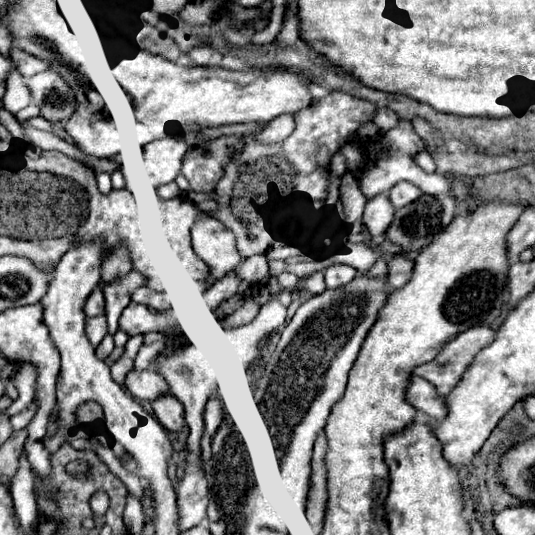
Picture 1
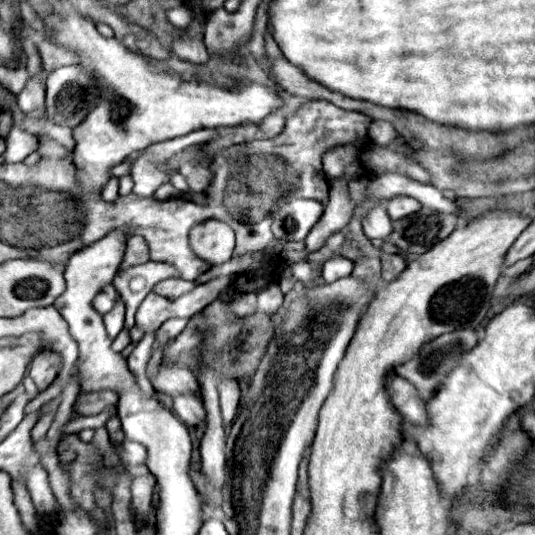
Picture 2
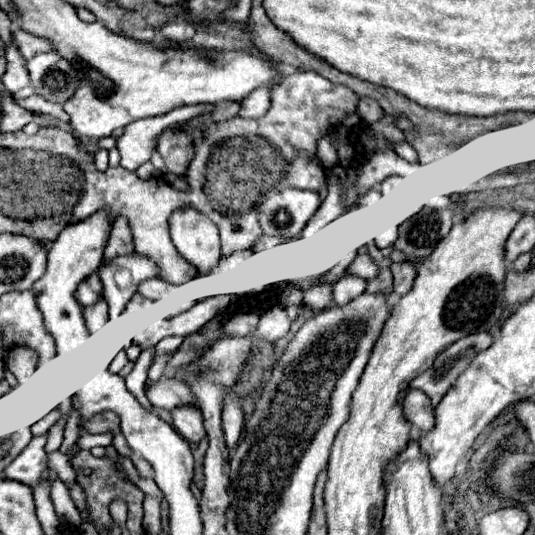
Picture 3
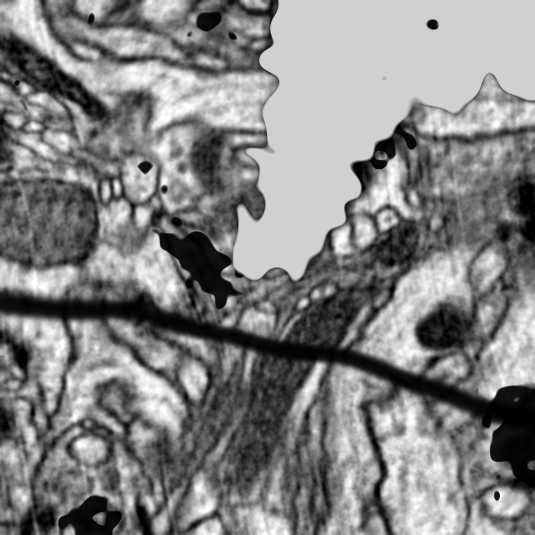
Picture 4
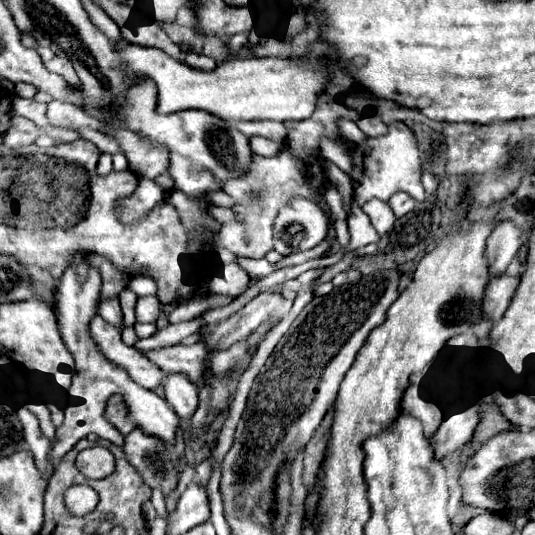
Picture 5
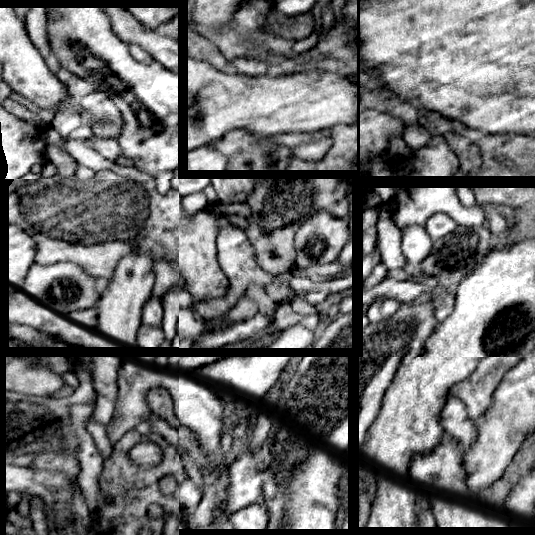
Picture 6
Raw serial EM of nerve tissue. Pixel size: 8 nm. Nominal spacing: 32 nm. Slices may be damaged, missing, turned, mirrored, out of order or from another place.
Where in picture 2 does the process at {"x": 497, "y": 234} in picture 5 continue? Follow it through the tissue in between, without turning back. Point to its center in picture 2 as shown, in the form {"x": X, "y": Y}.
{"x": 531, "y": 239}

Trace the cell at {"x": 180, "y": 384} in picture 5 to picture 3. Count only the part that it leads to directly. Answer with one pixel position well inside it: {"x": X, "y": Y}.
{"x": 189, "y": 423}

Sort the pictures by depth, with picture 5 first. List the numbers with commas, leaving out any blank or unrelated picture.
5, 4, 6, 1, 3, 2

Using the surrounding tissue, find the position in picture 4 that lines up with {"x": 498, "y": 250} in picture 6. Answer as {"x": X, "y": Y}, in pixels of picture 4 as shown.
{"x": 435, "y": 246}

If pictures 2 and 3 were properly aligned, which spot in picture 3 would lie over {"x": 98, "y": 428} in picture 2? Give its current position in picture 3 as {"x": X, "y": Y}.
{"x": 107, "y": 445}

